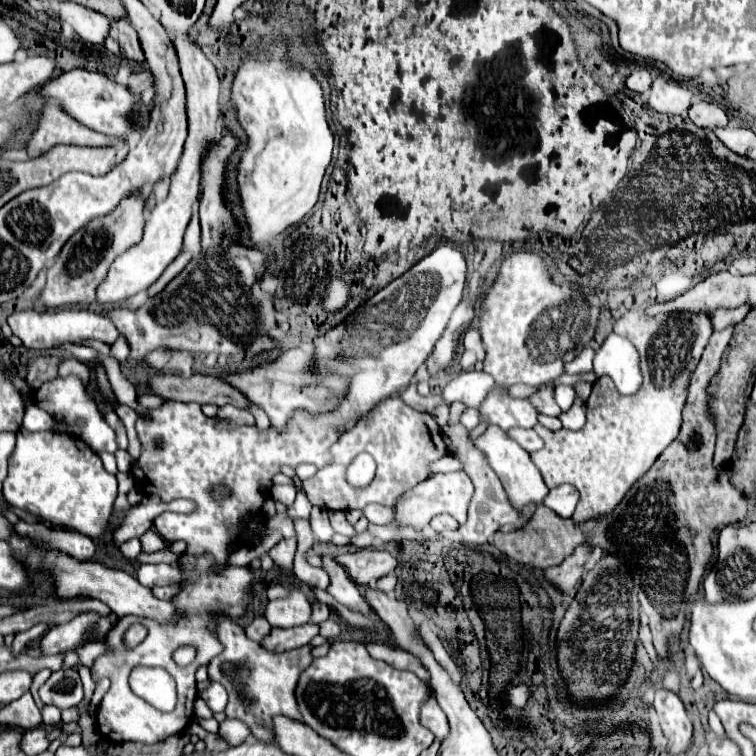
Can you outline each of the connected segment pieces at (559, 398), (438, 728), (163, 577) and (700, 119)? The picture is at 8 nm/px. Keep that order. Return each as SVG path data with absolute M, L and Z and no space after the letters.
M558 385L558 387L554 389L554 399L556 399L556 403L560 405L562 411L568 411L568 409L572 407L572 403L576 401L576 391L574 391L574 387Z
M430 697L428 703L424 703L422 707L422 723L438 737L438 739L444 739L448 735L448 721L446 721L446 715L444 711L438 707L436 699Z
M158 563L158 565L140 565L136 579L148 587L164 587L182 581L182 571L178 567Z
M698 101L690 107L690 119L694 125L704 127L704 129L714 129L714 127L724 127L728 125L728 115L726 109L718 103L712 101Z

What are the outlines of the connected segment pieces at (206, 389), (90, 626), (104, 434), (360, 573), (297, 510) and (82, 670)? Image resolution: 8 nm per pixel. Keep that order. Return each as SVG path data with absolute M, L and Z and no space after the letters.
M154 375L150 381L152 393L172 399L172 401L184 401L184 403L210 403L218 409L224 405L234 405L238 409L248 411L250 401L244 393L240 393L236 387L224 383L216 377L206 375L192 375L190 379L180 379L180 375Z
M96 611L80 613L66 623L54 625L40 641L42 651L44 651L44 655L56 655L62 651L80 649L82 645L94 641L94 639L90 639L92 631L96 633L98 641L104 641L108 631L116 625L116 621L118 621L118 615L114 615L114 613L110 613L106 617Z
M68 375L68 377L50 379L40 389L34 389L32 401L40 409L44 409L46 413L50 413L56 421L64 421L68 425L80 425L80 423L84 423L84 427L80 427L80 435L78 437L84 443L88 443L88 447L92 447L92 451L96 451L96 453L100 453L100 451L116 453L118 451L118 443L116 443L114 429L104 421L102 411L98 409L98 405L94 403L94 399L88 395L86 385L84 385L84 381L80 377Z
M358 549L354 553L338 555L334 559L346 569L356 585L374 585L380 577L392 573L398 565L394 555L376 549Z
M295 476L293 480L297 494L291 509L287 509L287 513L293 521L296 519L309 519L312 504L308 501L308 498L302 488L301 480L297 476Z
M82 665L79 668L78 673L83 684L84 698L90 700L95 691L95 683L92 679L90 670Z

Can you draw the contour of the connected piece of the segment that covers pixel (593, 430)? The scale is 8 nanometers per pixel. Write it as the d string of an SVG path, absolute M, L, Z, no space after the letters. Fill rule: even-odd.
M638 309L626 311L614 325L614 333L630 339L638 353L640 353L640 367L644 375L644 383L636 395L620 395L612 383L610 377L596 379L596 385L592 385L592 395L586 401L588 407L588 421L580 431L550 431L546 427L534 427L536 433L544 439L544 447L536 453L532 453L534 465L540 469L544 483L548 489L554 489L562 483L570 483L580 491L580 503L572 515L576 523L592 519L596 515L602 515L610 511L620 499L626 495L626 491L640 479L648 467L656 461L656 457L678 437L680 425L682 425L682 409L686 405L686 391L690 377L702 357L704 347L708 345L708 339L712 335L712 321L708 313L658 313L658 315L644 315ZM678 335L682 335L688 341L688 347L678 347Z

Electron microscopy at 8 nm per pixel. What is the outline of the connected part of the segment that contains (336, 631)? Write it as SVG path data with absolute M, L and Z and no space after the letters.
M332 619L320 623L320 635L326 637L328 641L334 641L340 635L339 623L332 621Z

